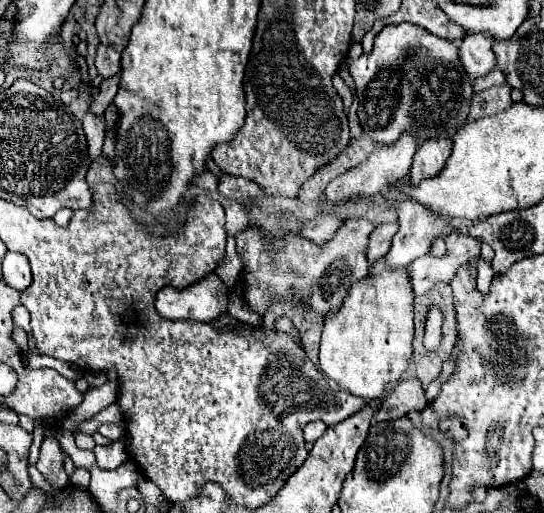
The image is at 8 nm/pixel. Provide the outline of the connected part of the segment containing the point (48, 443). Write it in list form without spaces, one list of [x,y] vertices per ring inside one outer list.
[[[53,437],[45,439],[41,445],[37,467],[45,469],[43,475],[51,481],[53,487],[65,487],[65,483],[69,481],[69,477],[63,469],[63,461],[65,461],[65,453],[63,453],[59,441]]]

